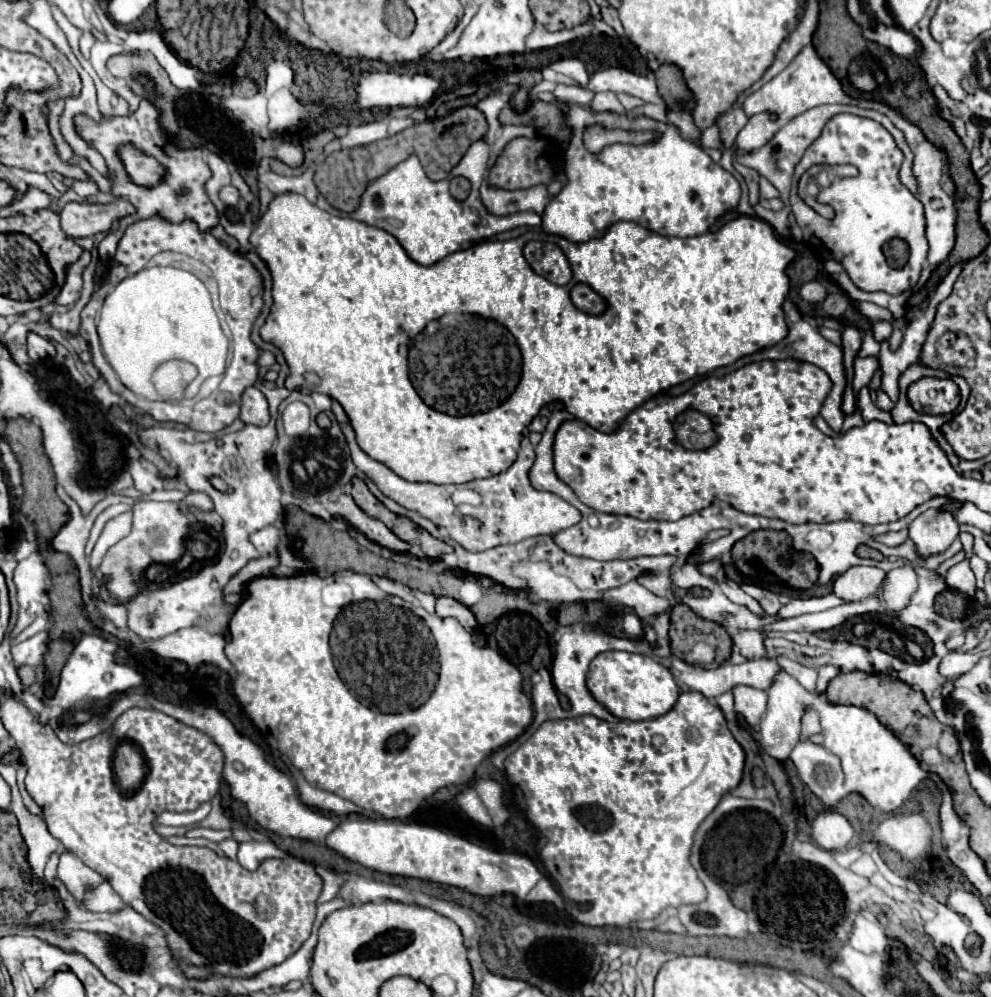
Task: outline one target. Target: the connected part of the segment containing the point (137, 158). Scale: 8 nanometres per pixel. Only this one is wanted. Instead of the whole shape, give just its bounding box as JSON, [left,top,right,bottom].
[117,144,165,188]

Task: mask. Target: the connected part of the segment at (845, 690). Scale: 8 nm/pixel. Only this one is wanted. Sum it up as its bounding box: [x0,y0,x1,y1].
[827,672,941,756]

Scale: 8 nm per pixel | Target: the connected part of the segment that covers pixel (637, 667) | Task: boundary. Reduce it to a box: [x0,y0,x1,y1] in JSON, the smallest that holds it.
[587,652,679,720]

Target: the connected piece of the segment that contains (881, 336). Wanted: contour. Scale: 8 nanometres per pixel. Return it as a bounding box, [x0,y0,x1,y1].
[873,322,891,342]

